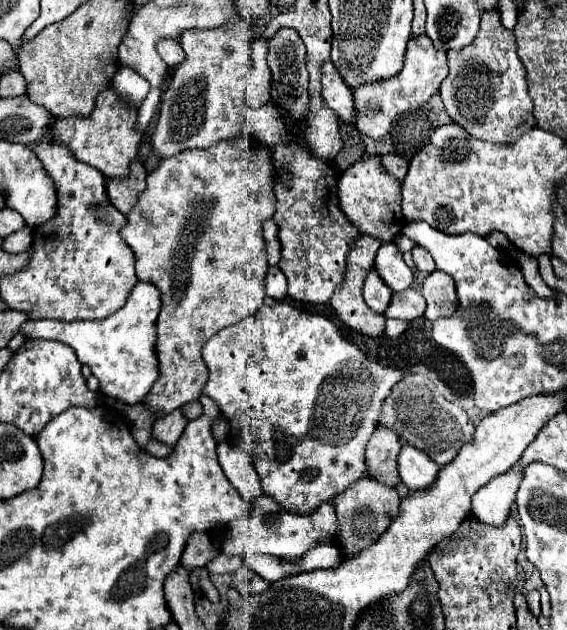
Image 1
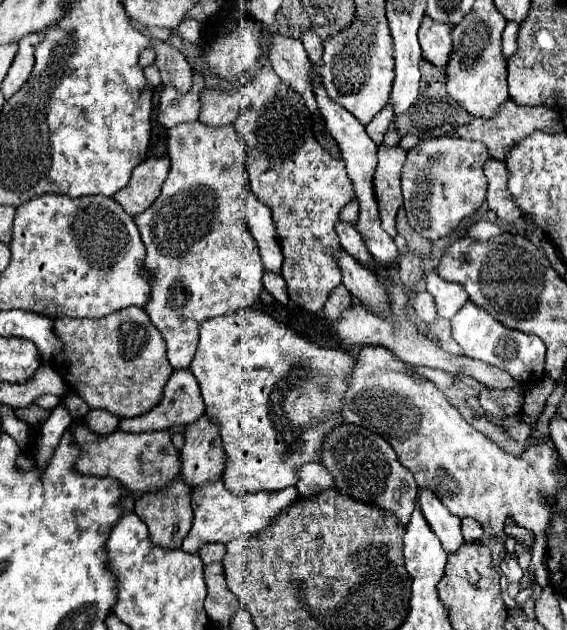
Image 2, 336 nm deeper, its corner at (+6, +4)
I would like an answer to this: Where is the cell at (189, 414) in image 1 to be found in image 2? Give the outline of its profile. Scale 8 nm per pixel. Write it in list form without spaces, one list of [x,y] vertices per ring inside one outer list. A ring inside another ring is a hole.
[[[136,306],[112,312],[98,320],[68,318],[68,316],[56,318],[54,334],[62,342],[62,350],[50,360],[50,366],[54,366],[54,370],[60,372],[66,384],[88,404],[90,410],[94,408],[110,410],[118,418],[140,416],[146,410],[152,410],[152,406],[156,406],[164,390],[164,384],[174,370],[166,358],[166,340],[162,338],[160,330],[156,330],[156,326],[150,322],[148,314]]]

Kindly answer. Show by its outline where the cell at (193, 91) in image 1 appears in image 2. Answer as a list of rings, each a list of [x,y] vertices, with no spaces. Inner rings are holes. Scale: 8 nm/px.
[[[194,74],[194,86],[188,92],[188,98],[176,94],[176,90],[172,90],[172,86],[166,86],[160,96],[158,122],[164,128],[172,128],[180,122],[196,120],[196,112],[200,110],[198,96],[202,94],[202,88],[204,88],[204,78],[200,74]]]

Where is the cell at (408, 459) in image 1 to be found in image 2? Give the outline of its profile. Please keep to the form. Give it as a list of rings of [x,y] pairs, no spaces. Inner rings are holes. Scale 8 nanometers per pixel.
[[[420,490],[418,504],[420,504],[422,514],[428,520],[432,532],[440,538],[444,550],[448,554],[456,552],[464,544],[462,530],[460,530],[460,518],[450,514],[448,508],[430,490]]]

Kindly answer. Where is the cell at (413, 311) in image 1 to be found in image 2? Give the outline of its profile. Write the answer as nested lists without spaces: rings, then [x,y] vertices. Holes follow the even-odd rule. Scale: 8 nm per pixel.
[[[420,292],[416,294],[414,298],[414,310],[416,314],[426,322],[426,324],[432,324],[438,320],[438,314],[436,314],[436,306],[434,306],[434,298],[430,292]]]

